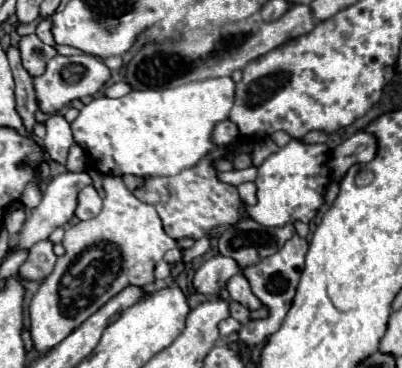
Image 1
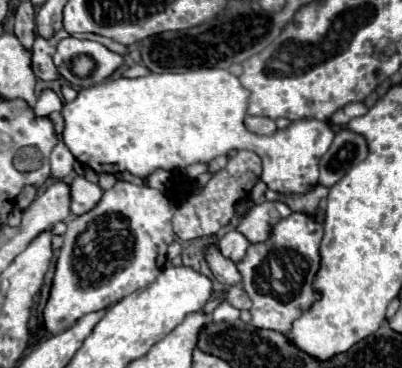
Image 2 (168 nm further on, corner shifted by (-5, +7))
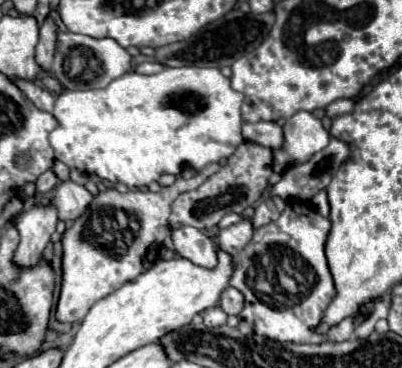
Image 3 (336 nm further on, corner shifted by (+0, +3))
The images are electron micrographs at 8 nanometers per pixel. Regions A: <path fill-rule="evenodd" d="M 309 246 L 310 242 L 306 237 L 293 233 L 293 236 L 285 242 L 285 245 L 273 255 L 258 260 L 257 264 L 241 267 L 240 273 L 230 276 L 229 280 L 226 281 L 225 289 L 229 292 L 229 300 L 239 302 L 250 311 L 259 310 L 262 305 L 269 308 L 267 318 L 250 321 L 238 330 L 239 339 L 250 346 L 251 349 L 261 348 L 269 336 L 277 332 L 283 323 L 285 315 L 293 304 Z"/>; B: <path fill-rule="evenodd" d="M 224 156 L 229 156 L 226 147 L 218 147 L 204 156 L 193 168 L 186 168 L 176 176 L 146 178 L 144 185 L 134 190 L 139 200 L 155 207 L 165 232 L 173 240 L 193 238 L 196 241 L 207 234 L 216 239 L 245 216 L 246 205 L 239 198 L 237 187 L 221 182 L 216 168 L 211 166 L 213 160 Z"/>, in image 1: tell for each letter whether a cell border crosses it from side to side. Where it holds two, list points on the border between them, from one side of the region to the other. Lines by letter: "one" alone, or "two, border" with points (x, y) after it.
A: two, border (240, 272), (248, 283), (250, 291), (261, 305)
B: one

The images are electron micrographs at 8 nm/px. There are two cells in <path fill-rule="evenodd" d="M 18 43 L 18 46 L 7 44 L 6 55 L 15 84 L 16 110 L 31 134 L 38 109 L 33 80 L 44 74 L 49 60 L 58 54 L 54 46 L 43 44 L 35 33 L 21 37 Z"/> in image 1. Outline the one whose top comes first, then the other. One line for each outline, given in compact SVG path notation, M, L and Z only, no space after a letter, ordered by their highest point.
M35 33L21 37L18 43L22 65L33 78L42 76L49 60L58 55L54 46L43 44Z
M7 44L6 55L15 84L16 110L23 119L26 130L31 134L36 123L35 111L38 109L37 96L33 85L34 78L23 67L18 46Z

